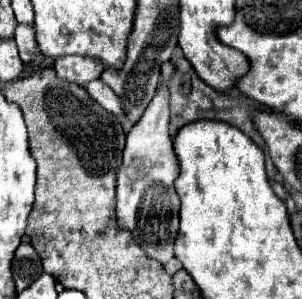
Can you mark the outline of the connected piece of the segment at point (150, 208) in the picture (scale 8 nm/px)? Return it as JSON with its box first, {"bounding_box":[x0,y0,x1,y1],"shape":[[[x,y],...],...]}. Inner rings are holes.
{"bounding_box":[117,62,179,264],"shape":[[[171,62],[161,66],[159,92],[149,102],[143,118],[129,130],[123,150],[123,162],[117,170],[117,226],[131,232],[133,240],[143,252],[167,264],[175,258],[173,244],[179,232],[179,196],[173,188],[179,176],[179,162],[173,152],[169,134],[169,106],[167,106],[167,78],[171,78]]]}

